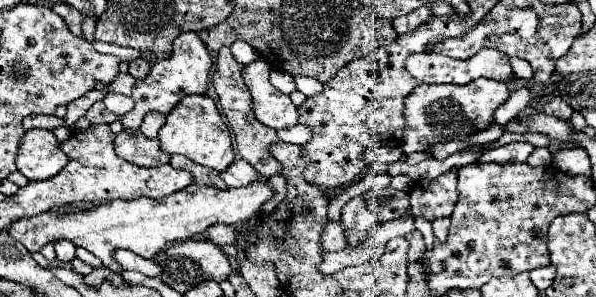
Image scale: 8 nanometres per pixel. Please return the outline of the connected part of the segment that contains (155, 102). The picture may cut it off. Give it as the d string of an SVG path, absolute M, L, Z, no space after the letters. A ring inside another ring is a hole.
M185 32L183 36L177 36L173 42L173 50L171 50L169 58L155 60L155 62L151 60L149 64L151 64L149 74L143 80L137 80L133 94L131 94L135 100L135 108L129 114L121 116L123 128L139 130L143 116L147 112L159 112L159 114L167 116L175 108L175 104L179 104L179 100L183 96L207 92L209 76L211 76L211 56L207 54L203 40L195 32Z

